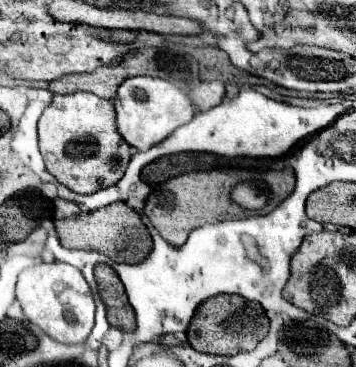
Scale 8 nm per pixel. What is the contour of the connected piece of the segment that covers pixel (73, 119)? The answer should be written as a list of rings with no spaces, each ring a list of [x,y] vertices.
[[[93,93],[55,95],[39,119],[39,149],[47,171],[75,193],[89,195],[117,183],[131,159],[131,147],[115,129],[113,103]]]

